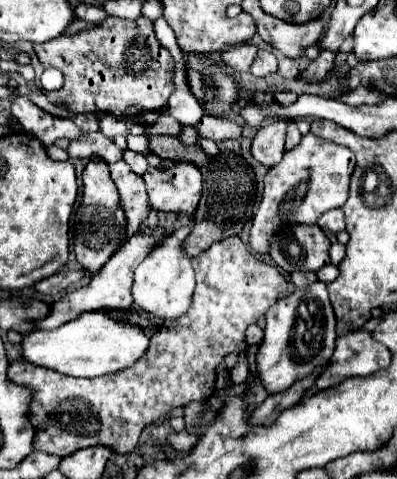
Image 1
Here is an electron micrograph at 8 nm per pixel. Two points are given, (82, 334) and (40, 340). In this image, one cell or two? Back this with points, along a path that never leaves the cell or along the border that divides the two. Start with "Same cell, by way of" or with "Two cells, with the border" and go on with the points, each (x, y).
Same cell, by way of (61, 337)

